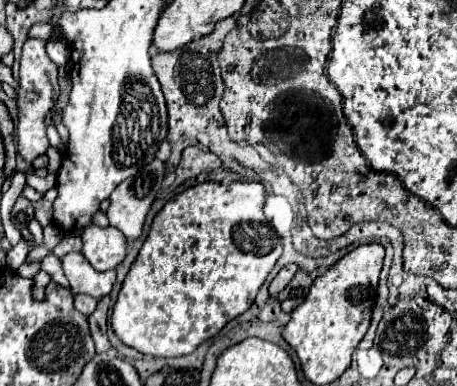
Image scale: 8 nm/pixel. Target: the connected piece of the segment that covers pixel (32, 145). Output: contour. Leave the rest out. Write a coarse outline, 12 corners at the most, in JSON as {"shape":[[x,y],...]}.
{"shape":[[44,39],[20,63],[18,151],[32,163],[50,147],[44,117],[58,99],[58,65]]}

